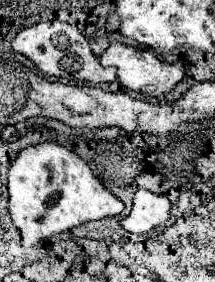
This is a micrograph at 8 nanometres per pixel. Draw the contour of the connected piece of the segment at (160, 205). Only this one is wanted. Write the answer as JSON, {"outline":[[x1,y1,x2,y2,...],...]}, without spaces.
{"outline":[[137,190,133,208,121,226,133,234,147,234,149,230,165,224,169,220,171,202,165,196,157,196,149,190]]}

